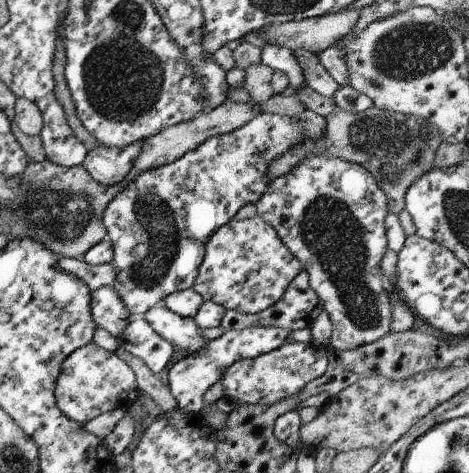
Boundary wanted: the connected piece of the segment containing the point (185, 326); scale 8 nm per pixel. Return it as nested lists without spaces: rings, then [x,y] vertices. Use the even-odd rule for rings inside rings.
[[[163,303],[150,308],[142,316],[146,322],[164,340],[168,340],[174,348],[182,350],[185,356],[196,354],[203,344],[206,344],[202,329],[198,328],[197,321],[193,317],[183,317],[172,312]]]

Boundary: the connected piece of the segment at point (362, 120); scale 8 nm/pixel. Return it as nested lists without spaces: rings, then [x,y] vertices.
[[[374,106],[368,112],[349,113],[334,112],[326,118],[326,132],[322,140],[304,140],[290,148],[286,154],[278,156],[274,164],[266,170],[266,178],[284,176],[296,164],[304,162],[308,156],[325,156],[340,158],[346,162],[356,163],[369,169],[374,180],[388,200],[388,210],[399,215],[405,208],[406,191],[422,174],[430,172],[435,167],[435,156],[438,148],[444,142],[438,126],[428,120],[414,115],[383,111]]]

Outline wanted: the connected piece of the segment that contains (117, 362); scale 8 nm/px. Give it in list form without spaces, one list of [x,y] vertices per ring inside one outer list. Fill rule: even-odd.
[[[88,343],[85,347],[74,351],[74,356],[66,360],[66,368],[62,369],[62,376],[58,375],[58,406],[66,412],[66,418],[85,425],[106,412],[120,409],[129,411],[140,390],[132,368],[121,360],[116,352],[110,352]]]

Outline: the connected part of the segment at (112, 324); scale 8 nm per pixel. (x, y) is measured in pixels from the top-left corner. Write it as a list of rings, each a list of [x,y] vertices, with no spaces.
[[[109,286],[92,292],[92,312],[97,326],[108,330],[116,338],[126,332],[132,319],[120,296]]]

